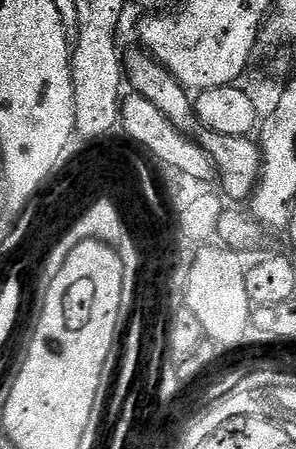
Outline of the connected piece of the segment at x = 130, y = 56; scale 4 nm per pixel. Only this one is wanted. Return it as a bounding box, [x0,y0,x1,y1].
[122,45,263,200]

